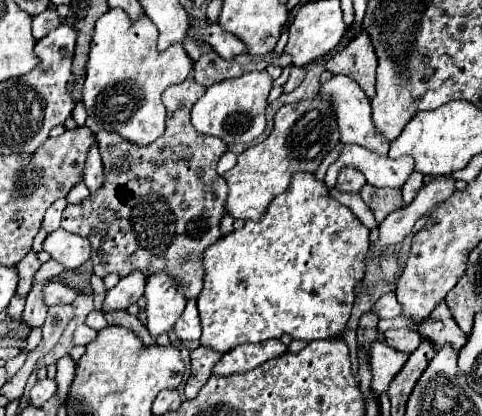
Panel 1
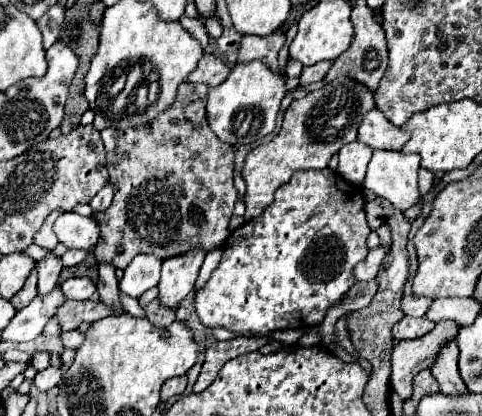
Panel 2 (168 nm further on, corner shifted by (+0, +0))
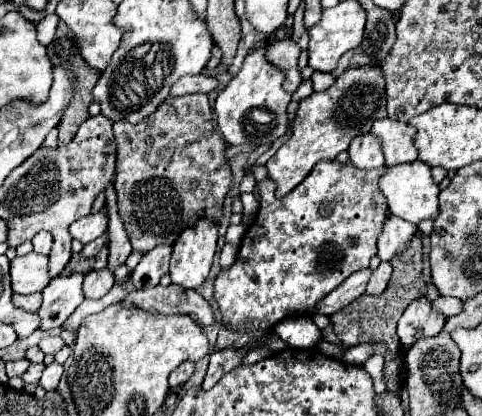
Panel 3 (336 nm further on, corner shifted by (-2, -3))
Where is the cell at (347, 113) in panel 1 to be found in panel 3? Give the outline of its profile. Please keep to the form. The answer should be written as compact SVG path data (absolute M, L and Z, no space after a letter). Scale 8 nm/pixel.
M385 117L377 121L371 131L377 137L381 137L387 165L403 165L403 163L413 163L419 159L417 149L413 145L415 129L411 125Z

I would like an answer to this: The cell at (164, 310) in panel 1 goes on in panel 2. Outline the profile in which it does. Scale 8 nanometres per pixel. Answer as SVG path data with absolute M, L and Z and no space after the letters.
M191 250L179 258L163 260L159 280L159 302L165 308L177 308L179 302L193 290L199 268L203 264L203 250Z

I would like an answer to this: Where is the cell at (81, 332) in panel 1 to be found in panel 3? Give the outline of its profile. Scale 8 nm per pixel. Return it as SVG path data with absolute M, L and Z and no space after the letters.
M45 337L45 339L41 339L41 343L39 343L39 349L43 351L43 353L57 353L59 349L63 349L63 339L61 337Z

